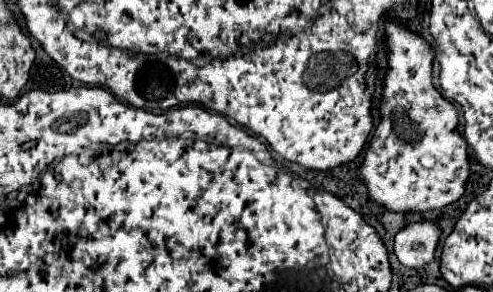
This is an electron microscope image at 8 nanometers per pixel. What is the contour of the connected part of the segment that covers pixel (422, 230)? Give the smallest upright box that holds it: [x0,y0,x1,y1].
[395,222,441,268]

